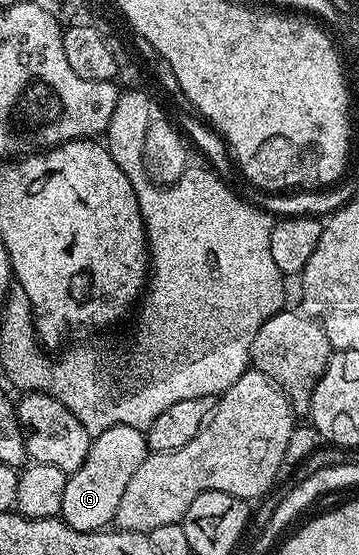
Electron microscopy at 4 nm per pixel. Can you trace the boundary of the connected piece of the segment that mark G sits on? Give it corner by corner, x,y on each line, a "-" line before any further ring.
116,425
100,430
90,440
83,467
66,476
59,514
61,520
75,527
75,531
90,533
106,528
116,518
123,491
127,491
127,483
131,483
131,475
139,471
139,463
143,463
149,454
149,442
142,430
130,425

